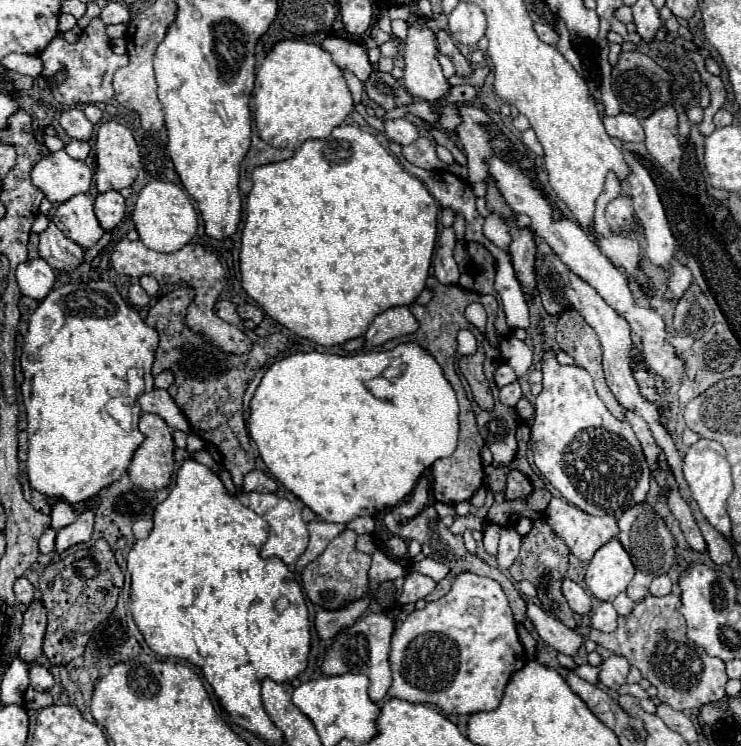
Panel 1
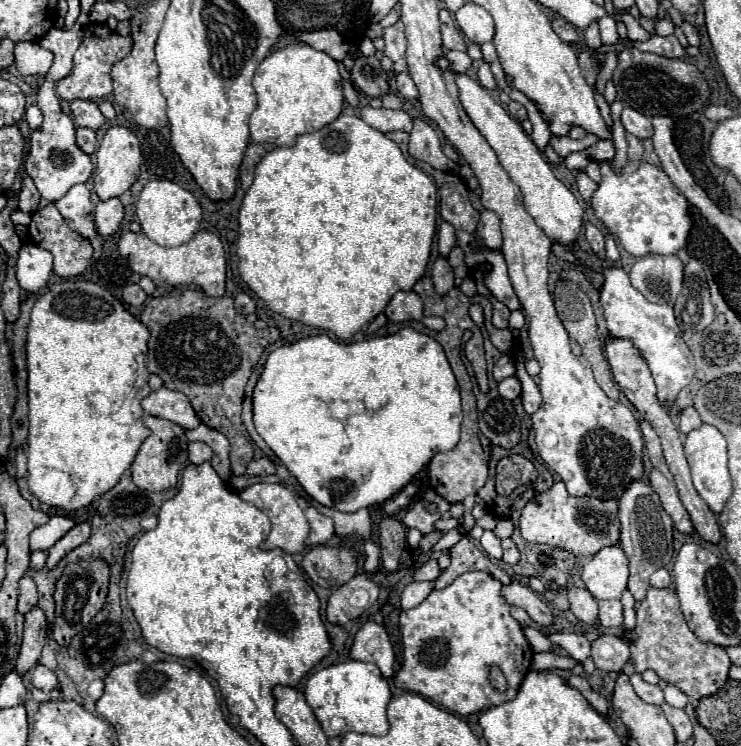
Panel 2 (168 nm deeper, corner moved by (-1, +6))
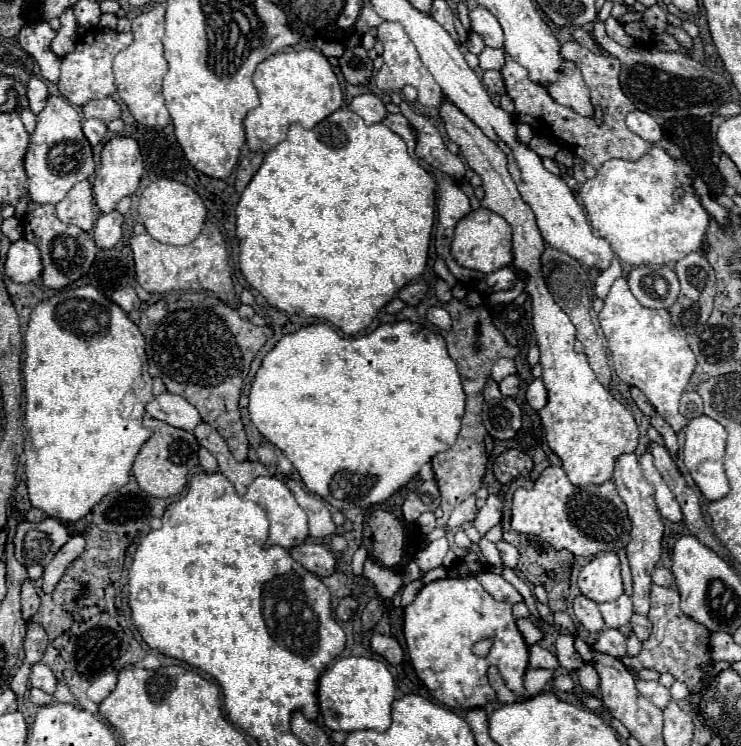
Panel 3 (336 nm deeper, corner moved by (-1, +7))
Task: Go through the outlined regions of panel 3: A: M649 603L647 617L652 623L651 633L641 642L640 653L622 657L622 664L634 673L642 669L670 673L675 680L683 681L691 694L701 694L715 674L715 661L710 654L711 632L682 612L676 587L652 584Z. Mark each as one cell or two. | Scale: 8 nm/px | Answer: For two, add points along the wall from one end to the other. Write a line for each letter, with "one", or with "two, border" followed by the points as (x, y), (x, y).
A: one

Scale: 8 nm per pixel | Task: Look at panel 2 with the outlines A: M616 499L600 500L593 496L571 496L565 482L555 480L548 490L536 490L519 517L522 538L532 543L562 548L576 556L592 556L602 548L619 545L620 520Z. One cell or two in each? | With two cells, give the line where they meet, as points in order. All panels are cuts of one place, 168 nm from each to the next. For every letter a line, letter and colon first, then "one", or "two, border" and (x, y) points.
A: one

